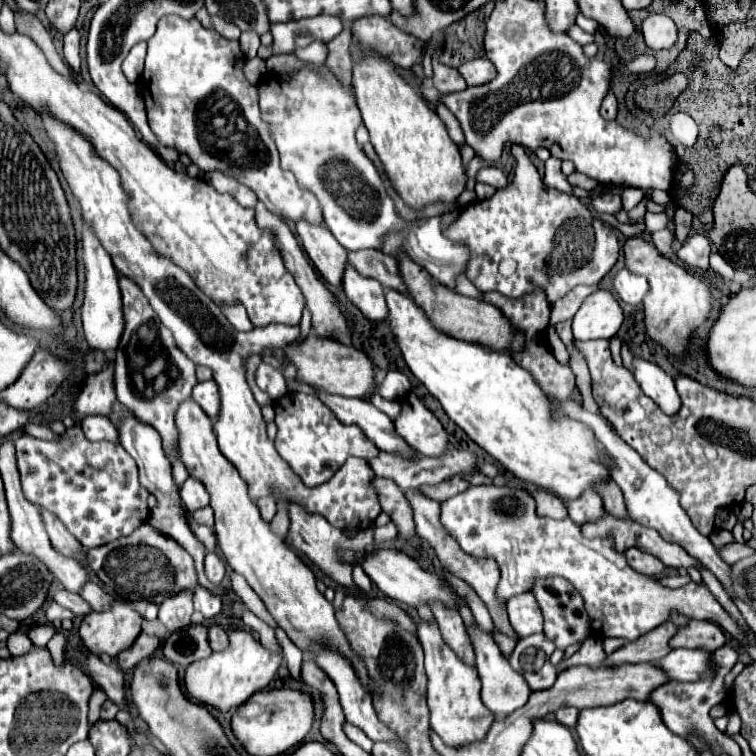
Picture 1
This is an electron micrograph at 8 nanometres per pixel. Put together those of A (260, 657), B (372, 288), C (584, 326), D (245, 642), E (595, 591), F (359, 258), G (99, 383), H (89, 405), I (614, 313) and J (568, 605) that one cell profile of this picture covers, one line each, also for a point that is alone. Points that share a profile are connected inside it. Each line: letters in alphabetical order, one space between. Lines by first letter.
A D
B
C I
E
F
G H
J

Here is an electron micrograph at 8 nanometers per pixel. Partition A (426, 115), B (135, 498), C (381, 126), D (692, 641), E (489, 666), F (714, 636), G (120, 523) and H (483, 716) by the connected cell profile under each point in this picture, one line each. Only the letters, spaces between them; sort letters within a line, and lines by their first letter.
A C
B G
D F
E
H

